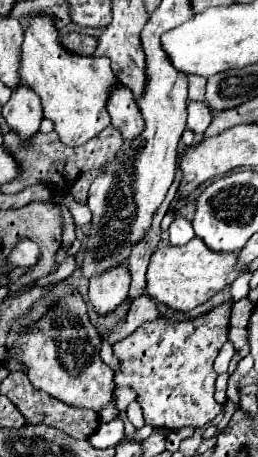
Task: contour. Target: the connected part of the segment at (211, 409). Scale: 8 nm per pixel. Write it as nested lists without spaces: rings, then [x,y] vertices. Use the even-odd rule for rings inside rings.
[[[230,303],[216,307],[214,311],[190,319],[190,321],[166,321],[144,323],[126,339],[114,345],[114,355],[120,359],[120,371],[114,375],[116,387],[132,387],[138,393],[144,419],[156,429],[200,429],[220,415],[222,405],[214,399],[214,359],[222,345],[228,341],[228,317]]]

